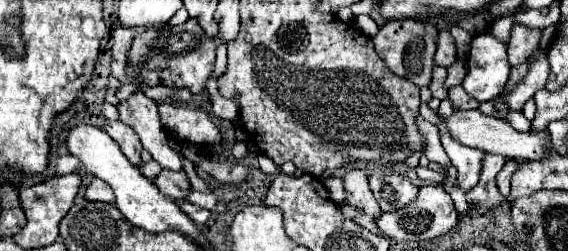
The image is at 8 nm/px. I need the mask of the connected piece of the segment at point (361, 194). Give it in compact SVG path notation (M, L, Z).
M352 168L346 172L342 180L346 188L346 204L352 204L356 210L360 210L360 216L356 216L354 222L360 226L366 226L366 230L370 230L372 234L382 234L376 226L376 218L380 218L382 210L376 198L372 196L364 170Z

